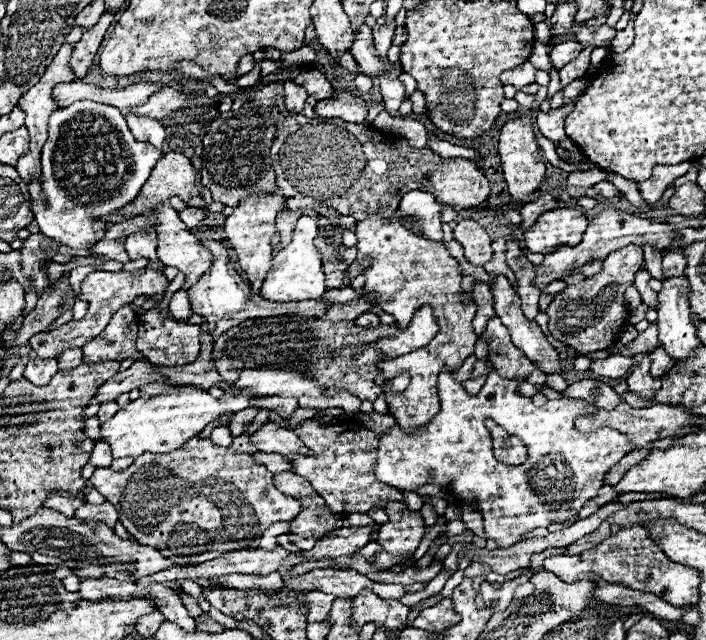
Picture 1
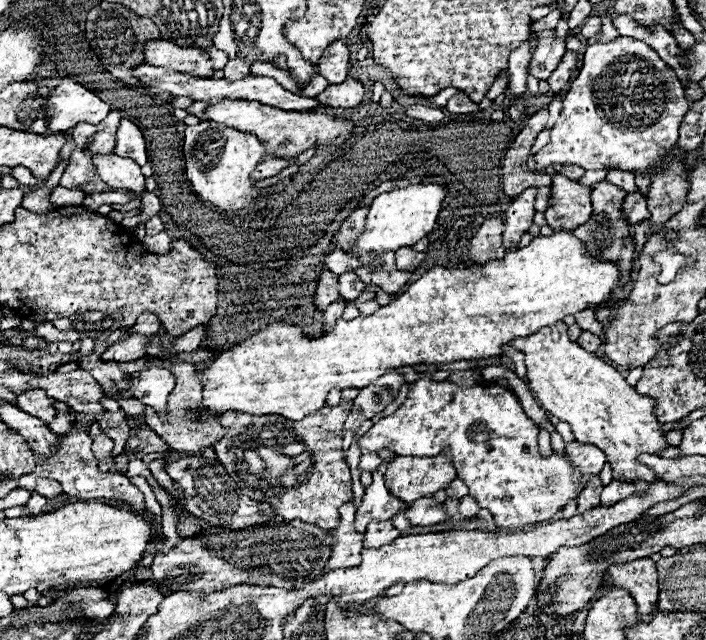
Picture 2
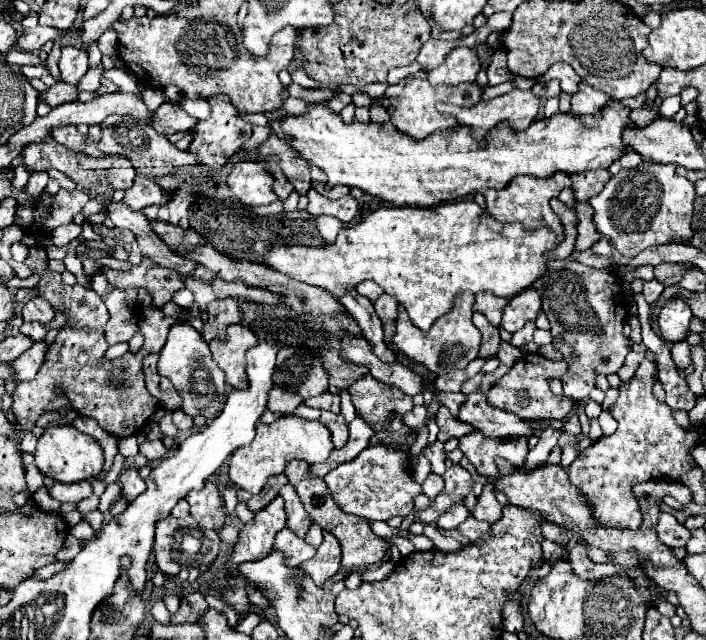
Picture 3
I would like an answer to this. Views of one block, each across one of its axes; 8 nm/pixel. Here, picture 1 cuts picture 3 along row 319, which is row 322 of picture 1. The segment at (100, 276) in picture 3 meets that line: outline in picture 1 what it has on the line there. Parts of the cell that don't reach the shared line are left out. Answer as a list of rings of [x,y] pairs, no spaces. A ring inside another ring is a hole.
[[[122,306],[104,328],[104,332],[82,346],[84,362],[96,364],[102,360],[144,360],[144,354],[136,350],[138,316],[130,306]]]

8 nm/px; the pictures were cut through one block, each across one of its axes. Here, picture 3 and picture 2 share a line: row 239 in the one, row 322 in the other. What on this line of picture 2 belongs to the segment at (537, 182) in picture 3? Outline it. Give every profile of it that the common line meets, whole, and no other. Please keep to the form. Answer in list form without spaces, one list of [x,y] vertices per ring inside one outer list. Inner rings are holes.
[[[562,320],[554,326],[540,328],[532,336],[510,340],[508,344],[524,352],[528,386],[540,400],[542,408],[554,418],[568,422],[576,442],[602,448],[608,464],[614,470],[614,480],[628,480],[634,484],[658,482],[650,468],[638,464],[638,454],[658,452],[668,446],[664,440],[664,430],[652,412],[652,398],[638,394],[626,384],[616,368],[572,342],[568,338],[568,326]]]

